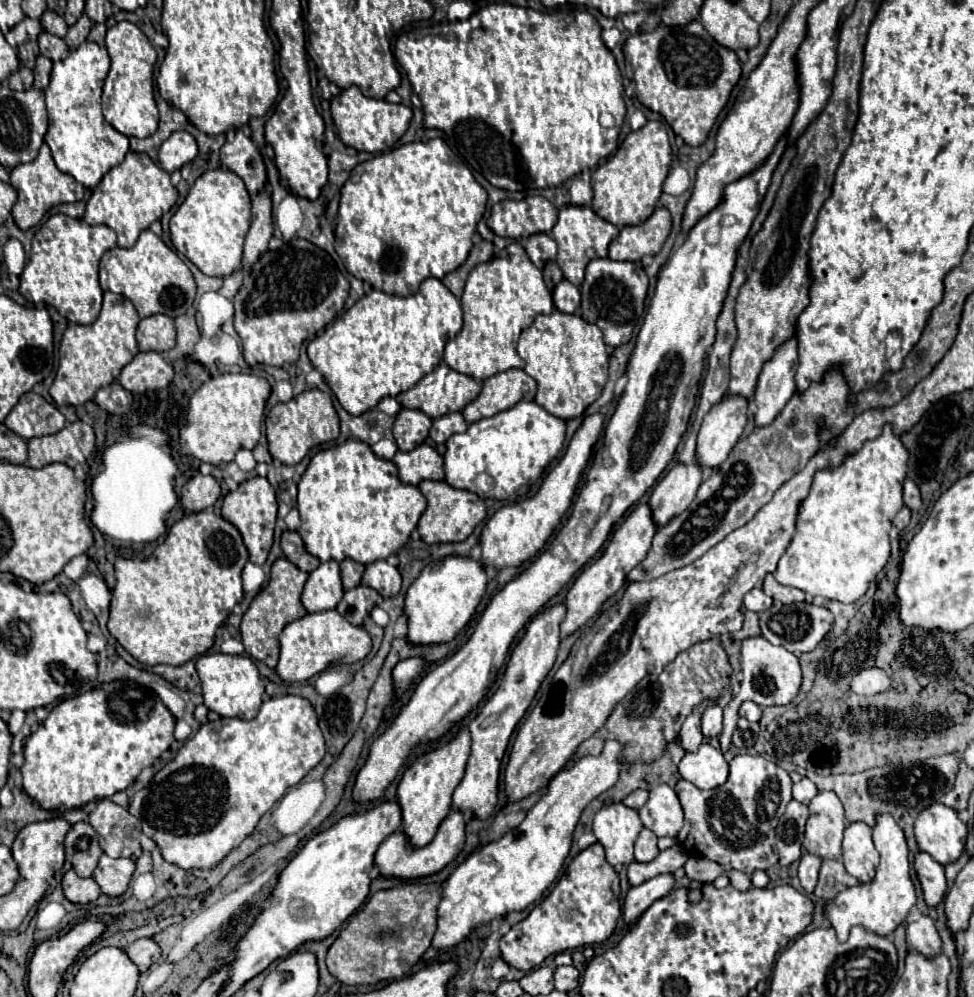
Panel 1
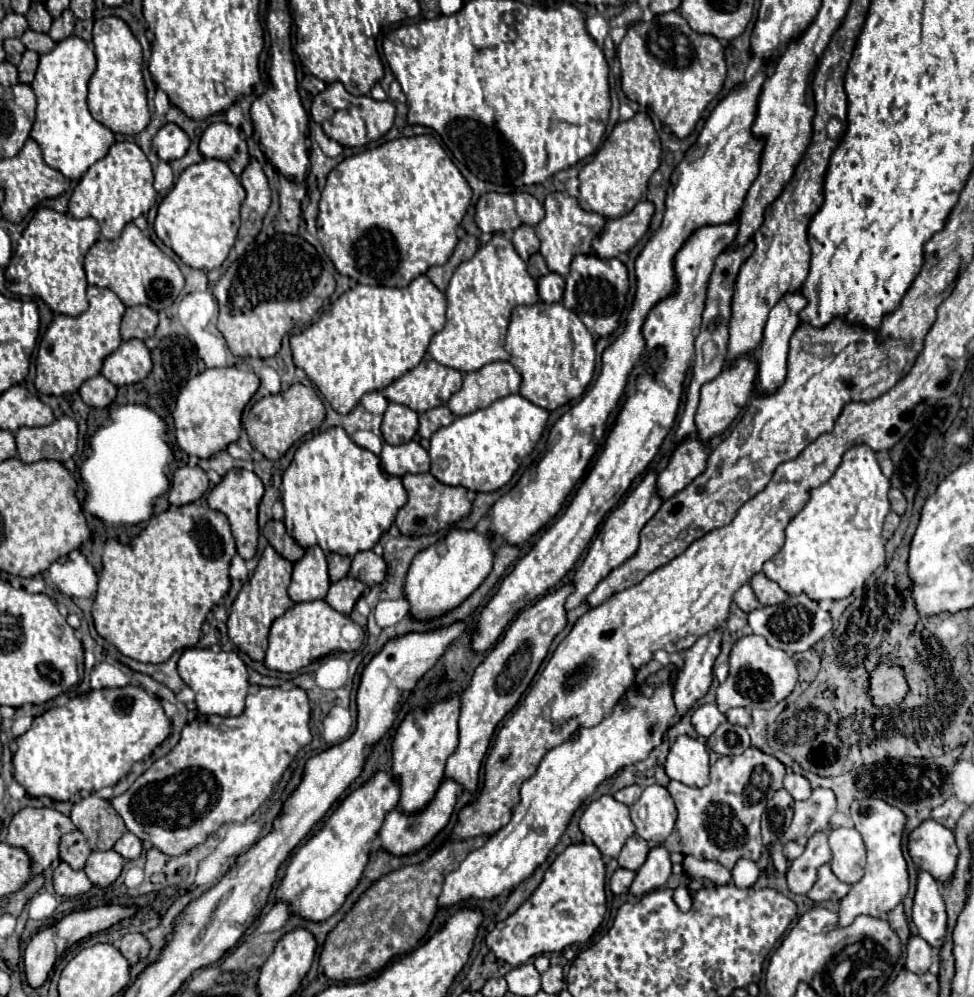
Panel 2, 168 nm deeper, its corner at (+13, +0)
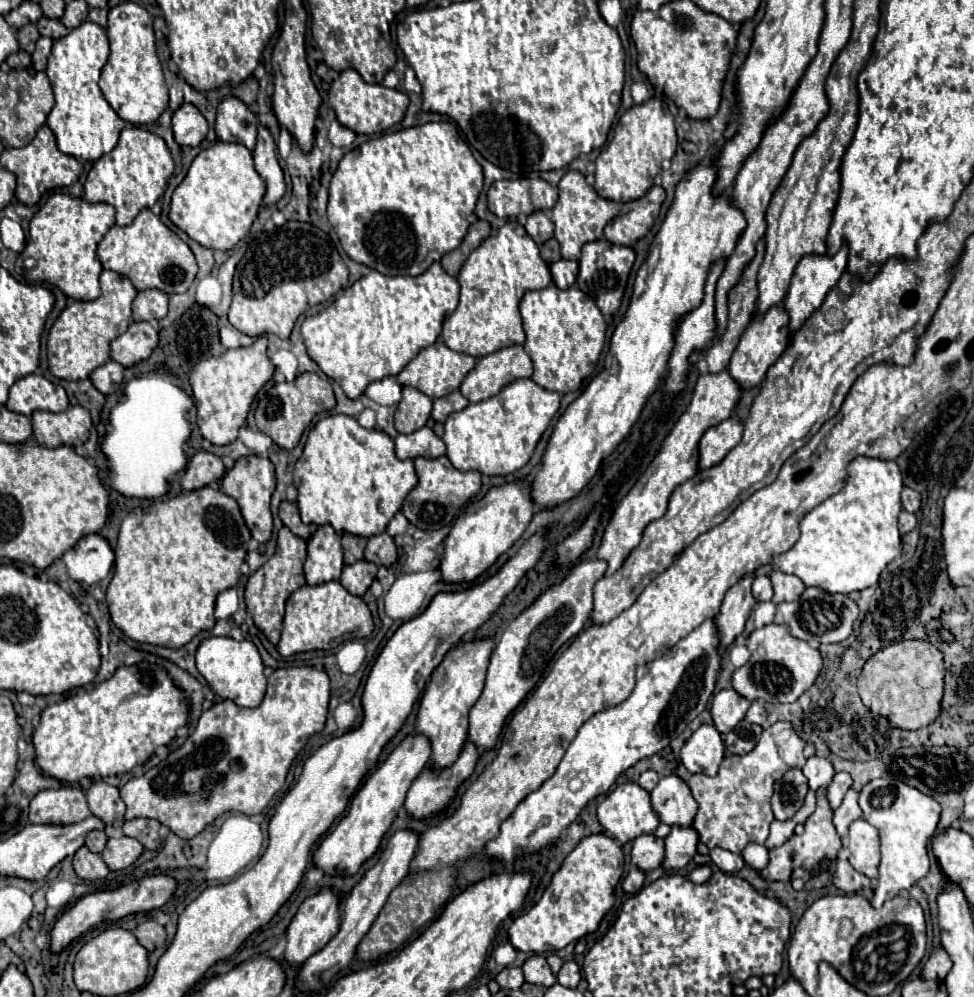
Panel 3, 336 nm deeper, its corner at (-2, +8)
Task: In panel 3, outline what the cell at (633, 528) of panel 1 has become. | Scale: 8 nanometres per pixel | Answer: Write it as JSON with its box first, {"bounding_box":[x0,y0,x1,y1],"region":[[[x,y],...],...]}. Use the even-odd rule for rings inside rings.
{"bounding_box":[597,371,741,575],"region":[[[721,371],[715,375],[707,373],[707,375],[699,377],[689,407],[677,419],[671,433],[665,437],[657,457],[651,461],[651,465],[645,469],[645,473],[637,479],[633,489],[617,503],[617,507],[609,519],[609,525],[605,527],[601,547],[597,551],[597,559],[607,561],[605,575],[613,575],[623,565],[623,561],[629,557],[629,553],[641,543],[645,527],[651,521],[665,515],[669,497],[675,491],[675,487],[679,487],[681,483],[685,483],[687,479],[691,479],[697,473],[697,459],[699,459],[697,445],[699,445],[701,435],[705,433],[705,429],[719,425],[721,421],[731,417],[731,411],[735,407],[739,393],[741,393],[739,385],[729,377],[727,371]]]}

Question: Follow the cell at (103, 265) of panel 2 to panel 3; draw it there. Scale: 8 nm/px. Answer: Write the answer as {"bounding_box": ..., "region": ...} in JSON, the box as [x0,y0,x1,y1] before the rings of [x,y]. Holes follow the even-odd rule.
{"bounding_box":[97,209,199,295],"region":[[[143,209],[127,227],[113,225],[101,239],[97,247],[97,257],[103,269],[129,277],[137,291],[159,289],[167,295],[185,293],[191,287],[199,269],[195,255],[191,253],[187,243],[183,243],[177,233],[165,227],[161,219],[149,209]]]}

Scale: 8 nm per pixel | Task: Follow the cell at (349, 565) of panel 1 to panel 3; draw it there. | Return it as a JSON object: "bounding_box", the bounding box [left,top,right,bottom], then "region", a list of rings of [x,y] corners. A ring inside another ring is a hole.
{"bounding_box":[341,535,367,565],"region":[[[343,535],[341,537],[341,545],[343,545],[343,551],[345,551],[345,563],[353,565],[353,563],[363,559],[363,551],[367,547],[367,539],[355,537],[355,535]]]}

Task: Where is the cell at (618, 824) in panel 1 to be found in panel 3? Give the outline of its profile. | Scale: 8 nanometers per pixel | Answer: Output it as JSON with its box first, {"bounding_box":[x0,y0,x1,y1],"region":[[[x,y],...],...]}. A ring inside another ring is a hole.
{"bounding_box":[597,783,659,845],"region":[[[637,783],[617,785],[597,807],[597,819],[603,829],[621,845],[643,833],[653,833],[659,817],[651,809],[649,793]]]}

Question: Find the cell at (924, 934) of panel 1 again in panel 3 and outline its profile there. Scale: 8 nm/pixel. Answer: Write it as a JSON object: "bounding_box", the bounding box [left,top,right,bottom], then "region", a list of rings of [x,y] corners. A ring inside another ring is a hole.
{"bounding_box":[923,947,951,979],"region":[[[943,947],[933,949],[933,953],[929,955],[925,967],[923,967],[923,977],[925,979],[945,979],[945,975],[951,969],[951,957],[947,955],[947,951]]]}

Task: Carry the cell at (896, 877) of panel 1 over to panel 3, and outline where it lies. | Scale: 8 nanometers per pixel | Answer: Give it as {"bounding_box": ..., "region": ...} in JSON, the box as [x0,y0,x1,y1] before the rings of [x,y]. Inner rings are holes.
{"bounding_box":[859,779,939,909],"region":[[[873,779],[859,793],[859,807],[865,821],[875,825],[881,835],[881,865],[879,879],[873,887],[873,897],[869,899],[871,907],[881,909],[887,899],[893,899],[905,889],[911,889],[921,877],[929,873],[927,841],[933,837],[939,821],[939,803],[935,799],[907,787],[897,779]]]}

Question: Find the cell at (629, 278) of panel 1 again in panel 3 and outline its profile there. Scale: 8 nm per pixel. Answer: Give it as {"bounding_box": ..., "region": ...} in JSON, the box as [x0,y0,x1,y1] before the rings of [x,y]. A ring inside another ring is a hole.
{"bounding_box":[577,239,635,315],"region":[[[607,239],[587,243],[581,251],[579,259],[579,275],[577,275],[577,287],[591,295],[601,309],[603,315],[613,315],[621,307],[621,299],[625,293],[625,285],[631,273],[631,267],[635,263],[635,251],[631,247],[615,247],[613,243],[607,243]]]}

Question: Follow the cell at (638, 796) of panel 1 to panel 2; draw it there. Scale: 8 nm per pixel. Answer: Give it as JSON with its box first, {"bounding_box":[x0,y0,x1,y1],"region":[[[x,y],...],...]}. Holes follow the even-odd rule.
{"bounding_box":[614,785,642,805],"region":[[[630,785],[630,787],[624,787],[624,789],[620,789],[614,797],[620,801],[620,803],[624,803],[624,805],[632,805],[638,797],[642,795],[642,787],[640,785]]]}

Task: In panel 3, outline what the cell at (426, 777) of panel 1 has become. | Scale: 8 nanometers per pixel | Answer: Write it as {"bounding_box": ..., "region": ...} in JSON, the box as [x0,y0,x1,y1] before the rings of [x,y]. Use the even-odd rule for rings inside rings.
{"bounding_box":[415,639,493,769],"region":[[[491,639],[459,643],[447,653],[443,663],[431,675],[431,681],[421,697],[415,733],[431,741],[429,763],[433,769],[445,769],[447,765],[453,765],[467,741],[467,727],[469,727],[467,715],[483,691],[491,647],[493,647]]]}

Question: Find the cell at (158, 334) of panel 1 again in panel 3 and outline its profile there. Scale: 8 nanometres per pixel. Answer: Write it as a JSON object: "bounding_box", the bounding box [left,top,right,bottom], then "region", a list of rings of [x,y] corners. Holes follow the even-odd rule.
{"bounding_box":[133,289,169,321],"region":[[[147,289],[137,293],[133,301],[133,321],[151,321],[163,319],[167,315],[169,297],[163,291]]]}

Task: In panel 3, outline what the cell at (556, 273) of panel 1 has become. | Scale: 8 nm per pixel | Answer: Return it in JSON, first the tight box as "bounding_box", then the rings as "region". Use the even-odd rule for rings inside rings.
{"bounding_box":[541,239,561,265],"region":[[[549,239],[547,243],[543,243],[543,245],[541,245],[541,257],[543,257],[543,261],[545,261],[547,265],[551,265],[551,263],[559,261],[559,259],[561,259],[559,243],[557,243],[555,239]]]}

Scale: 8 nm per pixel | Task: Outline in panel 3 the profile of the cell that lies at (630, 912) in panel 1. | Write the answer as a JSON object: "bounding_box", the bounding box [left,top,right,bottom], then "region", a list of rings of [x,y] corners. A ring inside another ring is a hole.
{"bounding_box":[665,827,697,869],"region":[[[671,827],[671,833],[665,839],[665,869],[685,867],[697,853],[697,841],[693,827]]]}

